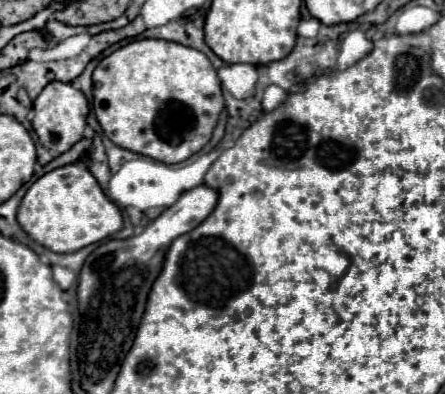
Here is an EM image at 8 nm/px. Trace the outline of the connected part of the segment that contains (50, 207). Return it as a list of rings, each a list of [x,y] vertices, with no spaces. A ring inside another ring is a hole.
[[[71,163],[39,177],[27,189],[17,209],[17,221],[33,241],[55,253],[79,251],[123,227],[119,207],[105,197],[97,179],[83,163]]]

